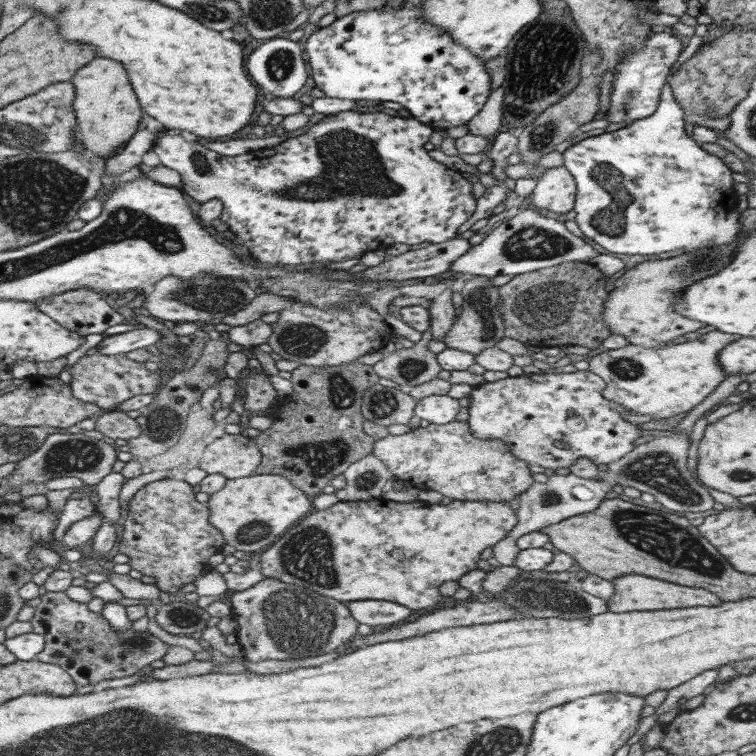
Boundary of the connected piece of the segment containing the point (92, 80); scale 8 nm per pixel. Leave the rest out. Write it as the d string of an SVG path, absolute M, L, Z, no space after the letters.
M97 56L80 68L70 81L74 83L77 96L73 103L77 134L84 150L91 150L100 158L102 156L104 162L104 157L110 158L110 152L120 145L126 146L126 142L138 130L142 118L140 104L136 100L133 86L130 86L130 78L118 60Z

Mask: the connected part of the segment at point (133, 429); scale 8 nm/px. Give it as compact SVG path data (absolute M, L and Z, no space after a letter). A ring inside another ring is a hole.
M107 411L95 419L95 429L106 436L108 441L118 438L130 440L142 434L142 427L136 419L131 418L124 411Z

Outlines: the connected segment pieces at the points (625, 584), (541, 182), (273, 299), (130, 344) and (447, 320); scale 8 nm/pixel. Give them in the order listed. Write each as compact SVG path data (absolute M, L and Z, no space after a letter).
M628 574L612 581L615 594L608 598L608 610L615 613L632 613L633 611L652 611L690 608L690 606L718 606L722 600L712 592L696 587L679 586L656 578L638 574Z
M558 166L538 178L530 197L534 208L555 216L573 209L576 192L575 178L564 166Z
M262 292L258 298L252 301L253 302L248 304L241 312L233 316L222 317L217 321L222 324L228 324L228 326L231 327L244 326L245 324L262 318L264 314L270 314L272 312L279 313L289 305L294 304L296 298L286 298L286 296L272 294L272 292Z
M144 327L110 335L99 342L97 350L104 355L122 354L131 350L145 349L150 344L159 345L160 338L160 330Z
M444 278L440 282L447 284L447 288L432 300L430 306L430 330L436 342L442 341L446 334L450 332L454 322L458 320L458 310L452 303L452 285L456 278Z

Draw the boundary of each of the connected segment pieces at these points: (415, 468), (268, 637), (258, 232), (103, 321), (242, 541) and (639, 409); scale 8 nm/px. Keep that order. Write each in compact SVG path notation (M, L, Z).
M454 419L448 424L432 424L425 428L412 428L400 435L388 435L376 440L372 452L386 463L394 478L420 489L440 492L453 500L474 500L490 502L509 502L515 496L526 492L534 484L528 462L518 459L510 447L500 439L478 439L470 433L468 421Z
M264 578L250 589L230 593L227 602L230 604L232 615L238 623L235 634L238 638L238 644L242 646L244 660L250 663L304 660L304 658L324 656L330 652L337 652L339 648L354 639L356 634L359 634L359 622L350 614L346 603L304 589L302 586L280 582L277 579Z
M378 110L372 113L366 112L340 112L338 114L326 115L317 123L309 126L306 133L286 139L274 147L263 148L260 151L240 154L240 156L224 156L213 150L208 150L206 146L198 142L188 142L182 136L170 134L168 130L162 130L158 133L158 139L154 141L152 150L160 158L160 163L167 168L172 168L180 174L182 180L182 191L188 196L191 202L205 203L209 200L218 198L222 201L223 212L222 220L230 224L230 230L236 232L240 240L244 240L244 248L248 248L248 253L254 259L259 260L262 264L272 264L276 269L292 268L296 264L308 264L308 262L340 262L354 258L361 252L375 251L385 249L393 244L422 244L429 242L440 244L456 238L458 228L464 224L472 213L476 210L477 200L472 193L473 178L462 174L459 171L448 169L444 164L436 162L428 155L428 150L424 149L424 144L430 140L434 134L431 126L414 119L412 116L404 118L400 116L391 116Z
M76 288L66 290L62 294L54 294L54 296L42 298L36 306L43 314L58 322L60 326L64 326L64 328L68 328L72 332L78 332L80 336L102 334L108 328L112 328L116 324L124 324L127 321L124 321L124 316L118 314L114 308L111 308L100 294L98 289Z
M254 474L249 477L227 479L222 490L209 496L207 503L209 509L209 522L223 535L226 544L236 548L236 551L255 554L264 546L276 543L279 536L296 526L306 513L312 510L312 498L300 488L292 485L290 479L279 474Z
M715 329L700 339L683 339L656 349L628 344L618 349L599 350L588 356L588 370L604 379L604 398L620 403L634 414L650 414L654 420L670 418L692 410L724 381L726 371L718 363L718 354L736 337Z

